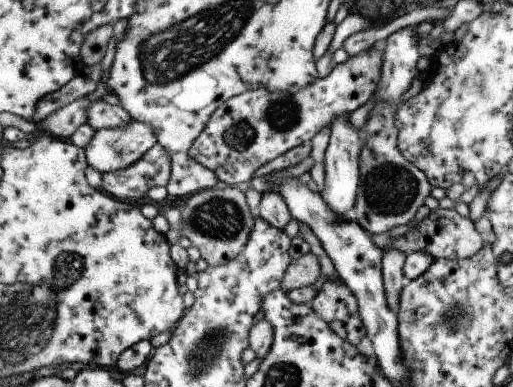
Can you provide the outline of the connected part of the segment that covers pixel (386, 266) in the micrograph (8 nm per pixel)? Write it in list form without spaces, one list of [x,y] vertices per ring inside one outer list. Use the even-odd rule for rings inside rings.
[[[398,248],[386,249],[383,253],[383,279],[387,302],[398,312],[402,291],[411,283],[404,272],[407,254]]]

